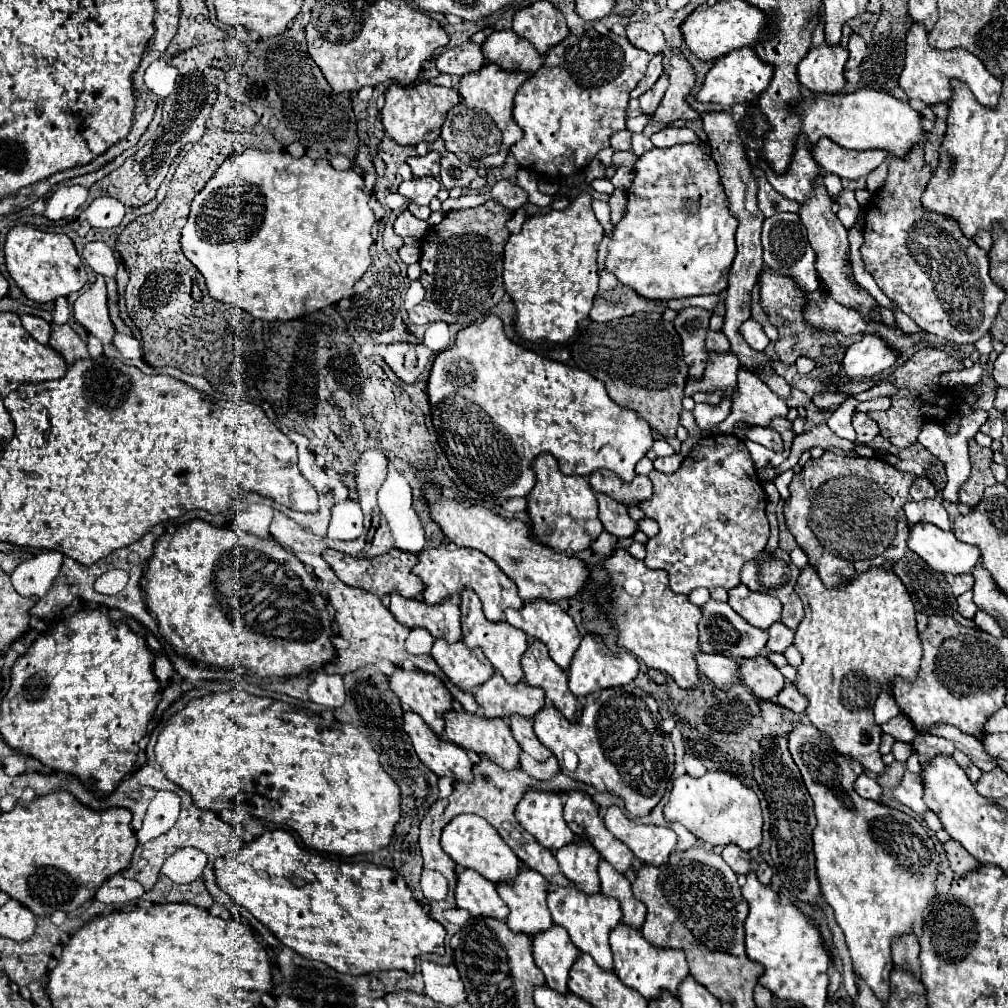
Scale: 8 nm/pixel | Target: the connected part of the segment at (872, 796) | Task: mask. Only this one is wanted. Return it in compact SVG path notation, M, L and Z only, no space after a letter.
M862 774L862 776L858 776L858 780L856 780L856 792L858 792L862 798L868 798L868 800L880 802L882 786L876 782L874 776L870 778L868 774Z

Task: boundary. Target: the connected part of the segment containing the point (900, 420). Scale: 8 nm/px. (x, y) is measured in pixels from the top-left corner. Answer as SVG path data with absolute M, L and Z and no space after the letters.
M922 348L914 352L902 366L898 366L886 382L892 382L898 392L892 394L892 406L886 411L872 411L868 415L876 420L880 426L880 436L884 436L894 448L908 448L916 442L916 436L922 428L924 422L938 422L944 424L950 414L958 414L958 400L960 400L960 390L956 388L942 388L940 386L940 374L952 372L952 370L962 370L964 364L962 360L950 356L944 350L938 348Z

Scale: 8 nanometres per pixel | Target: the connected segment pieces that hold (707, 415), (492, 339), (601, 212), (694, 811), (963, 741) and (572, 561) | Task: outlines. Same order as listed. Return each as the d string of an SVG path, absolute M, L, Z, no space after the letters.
M728 396L722 398L720 404L716 406L710 406L710 404L696 404L694 408L694 418L696 418L696 424L704 430L704 432L710 432L712 426L720 424L726 414L730 414L730 400Z
M488 316L480 324L462 328L456 334L454 346L442 354L436 354L428 376L426 394L432 424L438 432L438 442L450 466L468 488L492 498L528 496L536 480L534 472L530 470L530 462L542 452L554 454L560 472L566 476L588 476L592 470L608 468L624 482L632 482L636 476L636 462L654 442L648 422L640 418L638 412L612 402L604 382L596 380L588 372L542 358L514 344L504 334L502 320L498 316Z
M592 200L592 208L594 208L594 212L596 212L596 218L598 218L600 224L604 226L604 230L606 230L606 232L612 232L614 226L612 226L612 222L610 222L608 202L604 202L604 200Z
M706 772L700 778L688 774L674 780L670 800L664 806L668 822L680 822L696 838L710 846L736 844L750 852L762 842L762 810L758 796L728 772Z
M942 724L942 726L932 726L928 730L930 734L936 734L936 736L942 736L946 740L950 740L958 750L962 750L982 772L988 772L992 768L996 768L996 762L992 760L992 756L988 756L982 748L982 742L976 738L976 736L970 736L970 734L964 734L962 730L954 728L954 726L948 726L948 724Z
M426 484L424 496L430 504L430 514L442 528L442 532L456 544L466 546L484 552L488 558L492 558L500 570L518 586L518 596L522 600L550 600L556 602L560 598L576 596L588 578L586 564L574 556L568 556L564 552L556 552L530 534L530 526L522 524L520 520L504 520L498 514L492 514L490 510L482 506L468 506L456 498L442 498L440 488Z

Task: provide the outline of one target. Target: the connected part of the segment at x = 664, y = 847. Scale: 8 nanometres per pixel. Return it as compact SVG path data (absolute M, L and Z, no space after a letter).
M618 806L608 808L604 824L616 838L620 838L620 842L632 850L640 862L648 866L668 864L668 858L678 844L678 836L670 828L636 824Z

